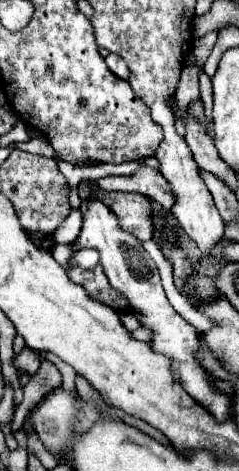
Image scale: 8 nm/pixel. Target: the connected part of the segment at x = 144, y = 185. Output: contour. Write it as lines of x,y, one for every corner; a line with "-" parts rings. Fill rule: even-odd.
142,165
134,175
110,175
98,179
98,181
86,181
82,185
86,185
86,189
84,191
80,189
80,195
86,195
88,187
96,185
98,189
104,189
104,191
134,191
134,193
142,193
142,195
154,199
166,211
170,211
172,205
176,203
176,197
172,195
172,189
168,189
170,187
168,181
160,175
160,171
150,169
146,165

